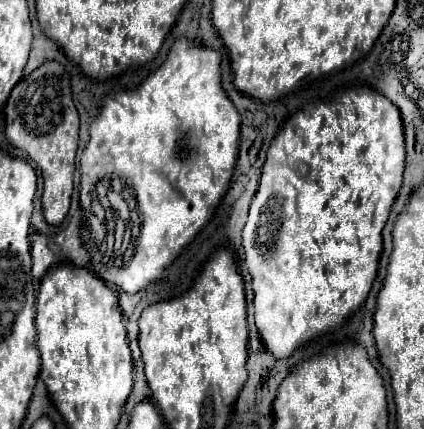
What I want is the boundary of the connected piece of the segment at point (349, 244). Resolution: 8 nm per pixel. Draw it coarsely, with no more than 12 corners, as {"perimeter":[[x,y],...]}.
{"perimeter":[[369,87],[277,133],[243,227],[287,359],[373,285],[403,183]]}

